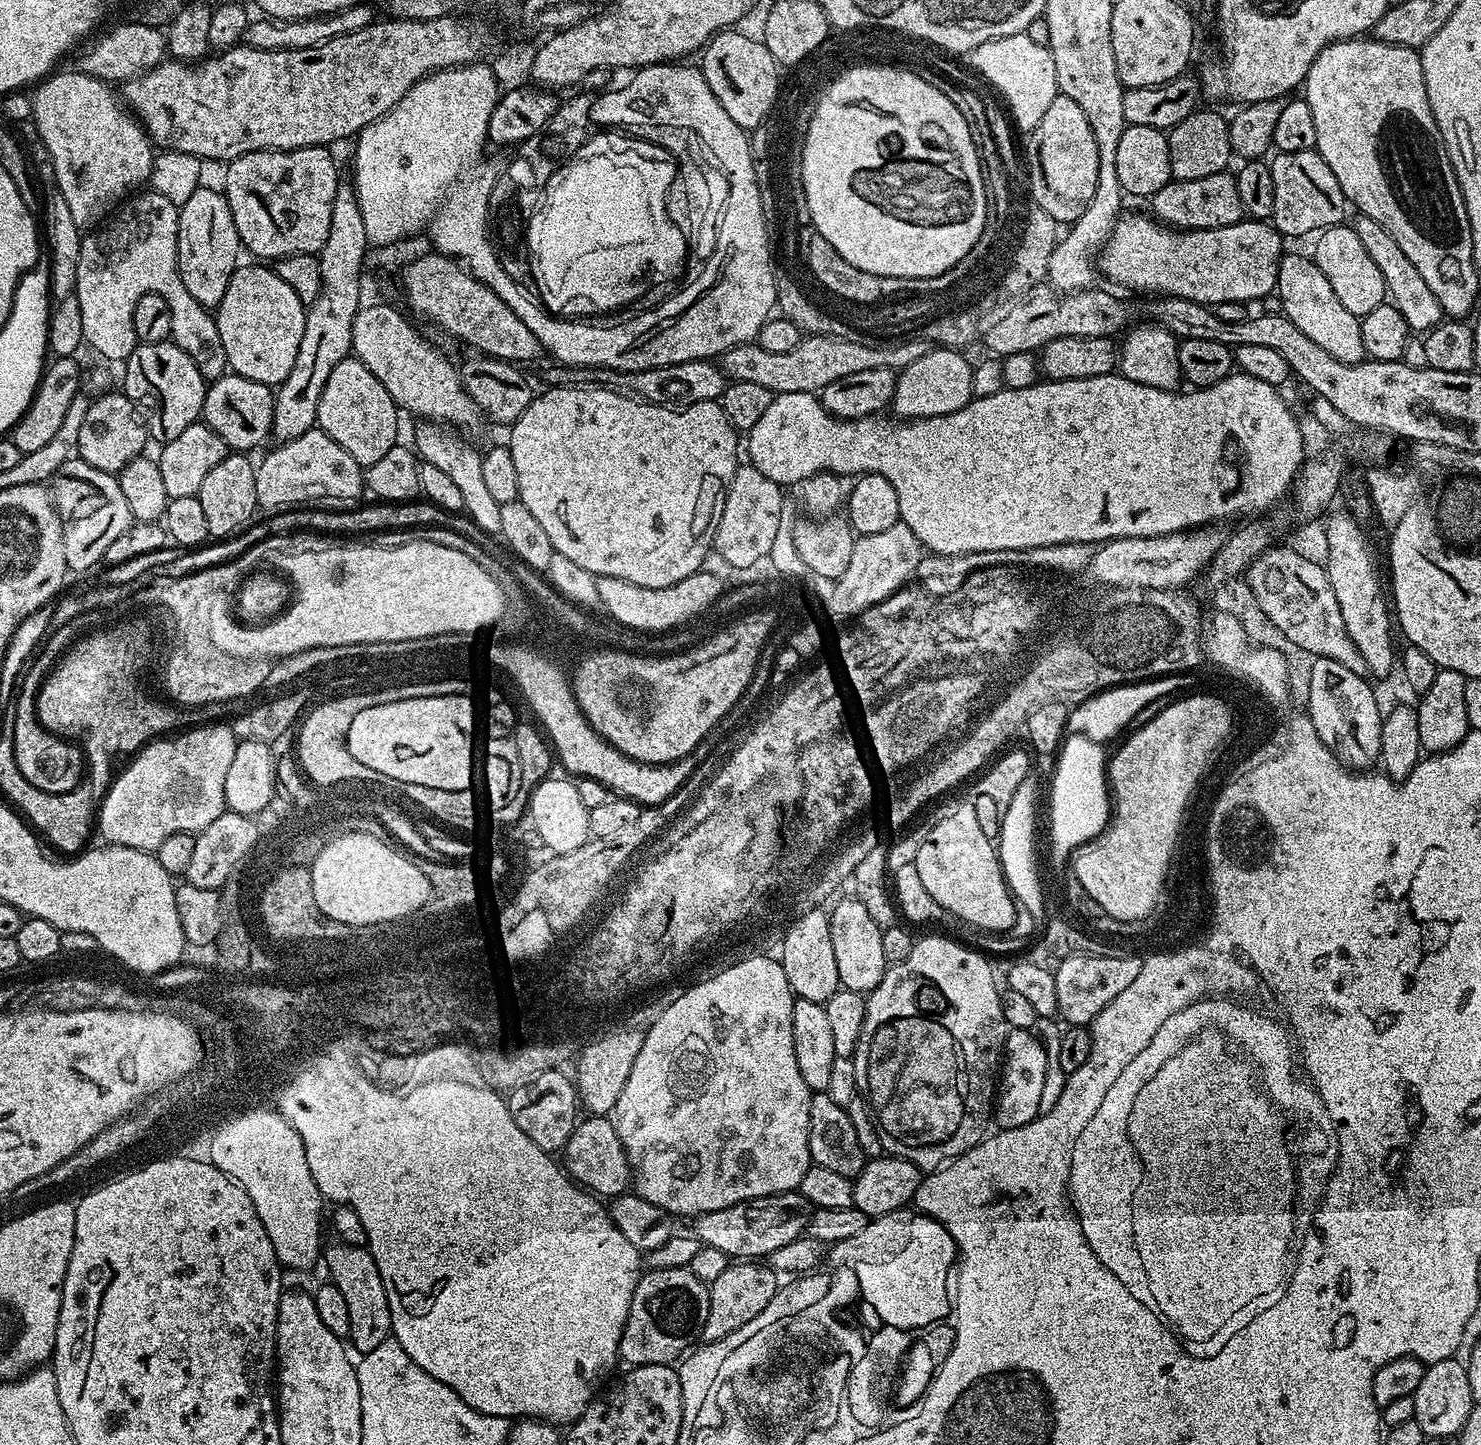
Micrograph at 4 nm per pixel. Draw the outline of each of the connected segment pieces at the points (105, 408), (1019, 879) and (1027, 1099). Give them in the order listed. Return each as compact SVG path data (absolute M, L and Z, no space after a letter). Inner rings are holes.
M109 390L91 401L86 418L79 428L75 455L98 470L119 474L145 451L147 444L150 444L148 421L144 419L140 407L123 391Z
M1031 772L1025 776L1020 786L1016 788L1012 800L1003 818L998 837L998 855L1000 866L1004 872L1004 879L1011 890L1013 899L1032 914L1032 920L1036 926L1043 925L1048 916L1044 890L1038 872L1036 862L1036 848L1034 846L1034 834L1036 832L1036 800L1040 782L1037 773Z
M1014 1028L1009 1031L1004 1043L1002 1071L998 1077L998 1091L994 1101L994 1120L1000 1123L1001 1129L1026 1126L1026 1122L1035 1120L1045 1107L1044 1087L1048 1084L1050 1052L1048 1054L1044 1049L1043 1042L1036 1034L1030 1028Z

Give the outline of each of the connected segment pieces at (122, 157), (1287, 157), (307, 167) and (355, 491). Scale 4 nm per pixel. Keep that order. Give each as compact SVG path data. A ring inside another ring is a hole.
M79 70L59 72L35 85L31 93L31 123L36 124L36 132L52 159L52 168L56 171L54 184L60 189L62 198L66 198L66 206L70 206L74 226L92 230L101 222L107 221L110 214L115 213L133 193L143 189L151 181L154 145L148 139L143 124L125 107L121 97L117 93L115 96L108 89L111 87L105 81Z
M1315 150L1276 152L1270 160L1274 178L1274 210L1270 223L1281 237L1319 234L1326 228L1334 228L1345 219L1346 201L1334 170ZM1312 232L1312 233L1311 233Z
M324 146L291 148L289 152L251 152L227 165L222 191L230 202L241 245L261 256L256 258L275 262L281 256L320 253L326 234L330 234L330 214L338 183L336 164L328 152L331 151Z
M314 427L304 436L291 441L292 456L276 456L273 460L259 461L256 469L256 502L261 509L284 510L289 506L308 506L313 502L356 502L361 499L360 491L366 488L366 476L362 471L362 465L354 462L334 438Z

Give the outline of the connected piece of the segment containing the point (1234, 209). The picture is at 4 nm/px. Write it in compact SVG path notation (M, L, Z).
M1225 170L1218 174L1210 174L1210 178L1194 178L1193 180L1171 180L1158 194L1150 198L1151 215L1173 230L1214 230L1222 226L1234 226L1245 219L1242 198L1238 198L1236 177Z

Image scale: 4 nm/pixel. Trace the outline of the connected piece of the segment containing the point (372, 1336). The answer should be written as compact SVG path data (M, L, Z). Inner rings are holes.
M332 1242L332 1245L325 1247L322 1252L322 1264L328 1267L327 1279L342 1290L346 1297L346 1306L350 1309L350 1334L347 1339L351 1347L357 1348L357 1353L363 1354L374 1350L374 1346L382 1346L382 1342L389 1339L392 1331L392 1319L390 1318L390 1302L386 1298L386 1286L382 1282L382 1274L378 1270L378 1262L374 1262L372 1255L368 1253L367 1247L359 1248L339 1242Z

